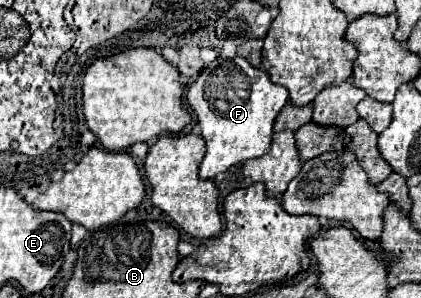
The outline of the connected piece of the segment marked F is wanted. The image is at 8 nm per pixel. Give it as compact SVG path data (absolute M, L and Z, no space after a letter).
M244 58L214 60L202 74L190 84L186 92L186 104L196 114L202 138L206 142L206 156L200 164L200 178L212 180L216 174L226 172L230 166L260 158L270 150L272 124L288 102L288 90L272 84L264 70L252 68Z

